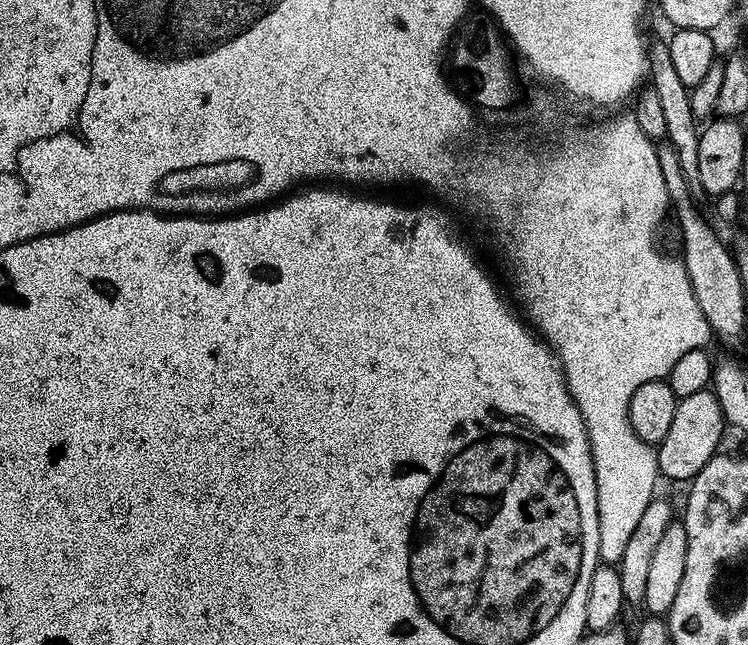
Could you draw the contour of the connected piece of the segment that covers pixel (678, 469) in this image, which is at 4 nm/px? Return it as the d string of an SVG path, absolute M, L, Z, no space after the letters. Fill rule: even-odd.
M705 390L698 394L690 394L690 398L682 398L677 400L676 409L674 410L674 422L670 422L670 430L666 434L666 438L658 446L656 452L656 467L659 475L664 476L668 480L684 480L691 481L693 476L697 476L702 470L702 466L706 466L706 462L710 462L710 458L717 455L720 439L726 431L726 423L722 412L722 406L719 405L719 399L712 390Z

